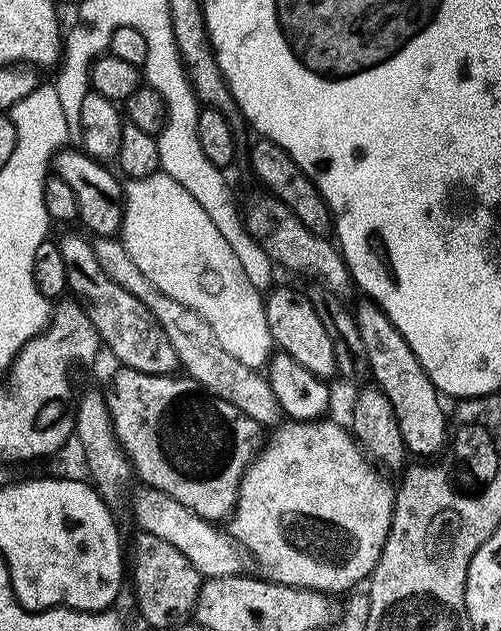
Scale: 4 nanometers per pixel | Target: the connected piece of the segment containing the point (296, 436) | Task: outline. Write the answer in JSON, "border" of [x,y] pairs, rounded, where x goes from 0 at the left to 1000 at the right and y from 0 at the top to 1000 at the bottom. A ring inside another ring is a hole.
{"border":[[[659,662],[637,666],[579,666],[555,670],[535,686],[525,708],[515,716],[513,724],[499,735],[489,748],[489,756],[481,761],[481,775],[473,780],[473,803],[461,813],[461,823],[455,826],[457,837],[453,843],[459,851],[491,876],[505,880],[505,887],[515,894],[519,911],[533,919],[545,919],[553,926],[571,926],[583,932],[611,932],[623,938],[645,938],[651,941],[675,941],[689,938],[695,932],[705,932],[713,924],[735,921],[745,911],[745,899],[756,891],[760,873],[768,864],[768,856],[776,849],[776,835],[788,823],[788,773],[776,769],[754,746],[743,729],[721,715],[719,704],[707,696],[703,683],[681,672],[671,672]]]}

